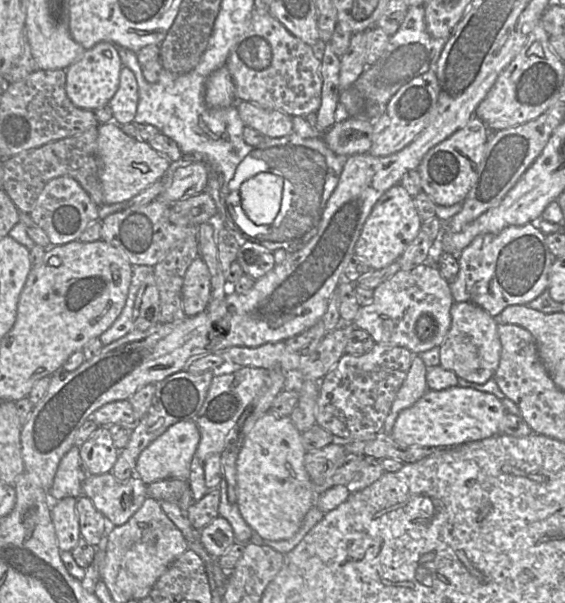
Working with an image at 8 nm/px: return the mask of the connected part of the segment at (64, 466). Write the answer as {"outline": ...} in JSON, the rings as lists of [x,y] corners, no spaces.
{"outline":[[[75,445],[72,446],[72,448],[61,458],[53,482],[48,490],[48,496],[52,501],[59,501],[63,498],[67,497],[74,497],[78,498],[80,495],[82,495],[82,482],[88,475],[93,474],[87,474],[84,468],[82,467],[80,456],[79,456],[79,450],[78,447]]]}

